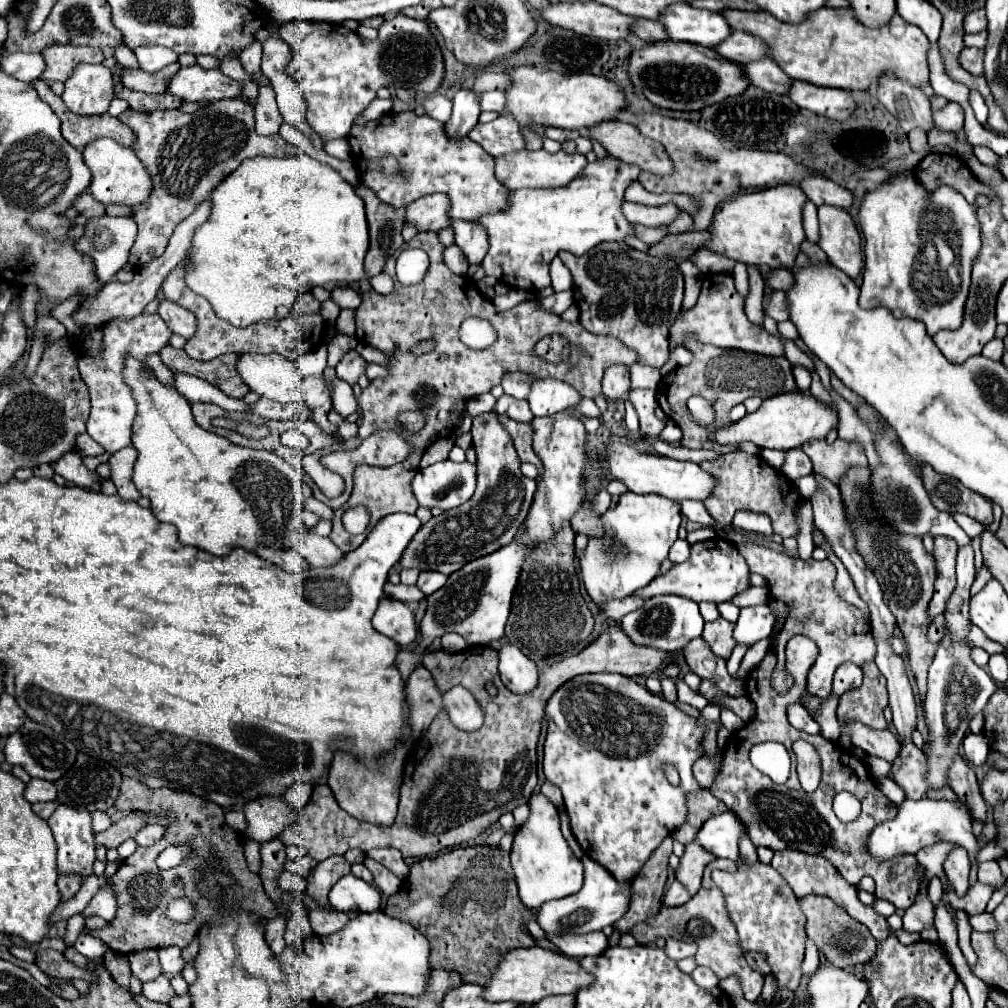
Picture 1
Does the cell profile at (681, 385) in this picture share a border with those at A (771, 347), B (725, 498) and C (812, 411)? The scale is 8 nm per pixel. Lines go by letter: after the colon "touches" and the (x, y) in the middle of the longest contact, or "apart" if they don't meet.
A: touches (730, 348)
B: touches (742, 450)
C: touches (728, 445)

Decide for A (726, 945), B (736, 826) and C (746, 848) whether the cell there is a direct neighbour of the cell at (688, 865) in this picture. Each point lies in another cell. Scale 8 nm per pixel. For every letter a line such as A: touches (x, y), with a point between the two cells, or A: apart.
A: touches (702, 877)
B: touches (704, 849)
C: apart

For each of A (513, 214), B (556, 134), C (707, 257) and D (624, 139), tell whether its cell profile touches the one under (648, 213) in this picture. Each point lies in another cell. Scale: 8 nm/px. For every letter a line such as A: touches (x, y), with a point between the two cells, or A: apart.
A: touches (622, 213)
B: apart
C: apart
D: apart

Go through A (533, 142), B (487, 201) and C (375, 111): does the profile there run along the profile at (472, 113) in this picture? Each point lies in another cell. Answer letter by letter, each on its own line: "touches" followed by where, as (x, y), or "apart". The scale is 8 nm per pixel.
A: apart
B: touches (449, 138)
C: apart

